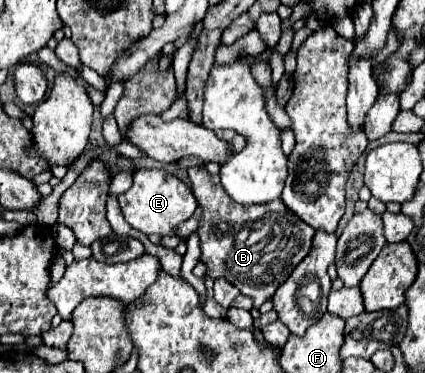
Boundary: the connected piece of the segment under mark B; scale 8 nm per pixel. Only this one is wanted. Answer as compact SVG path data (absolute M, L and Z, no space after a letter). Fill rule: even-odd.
M191 167L189 181L197 205L203 209L197 233L201 247L199 261L207 265L207 277L227 279L243 295L251 297L255 307L261 307L307 257L315 229L303 223L291 209L287 209L281 199L269 201L265 205L235 203L225 193L219 175L211 175L203 167ZM215 229L219 235L215 235Z

